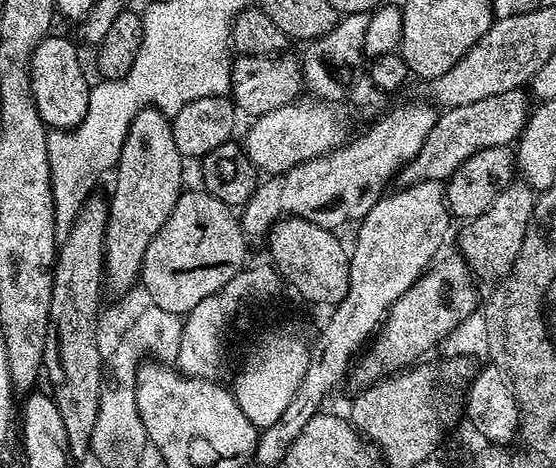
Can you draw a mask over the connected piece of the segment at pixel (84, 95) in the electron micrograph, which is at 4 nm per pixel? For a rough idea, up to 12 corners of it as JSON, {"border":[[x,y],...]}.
{"border":[[50,33],[29,62],[46,128],[87,117],[90,80],[69,39]]}

